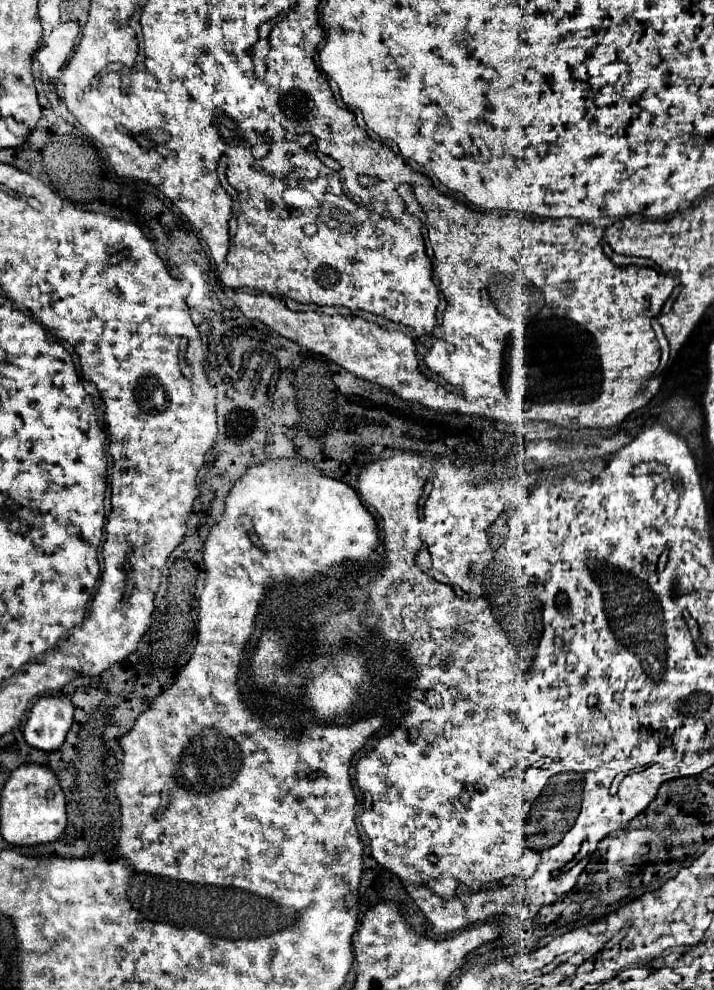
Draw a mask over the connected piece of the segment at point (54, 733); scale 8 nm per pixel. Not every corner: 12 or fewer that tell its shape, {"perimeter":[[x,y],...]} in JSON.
{"perimeter":[[66,697],[38,699],[26,743],[60,749],[72,725]]}

